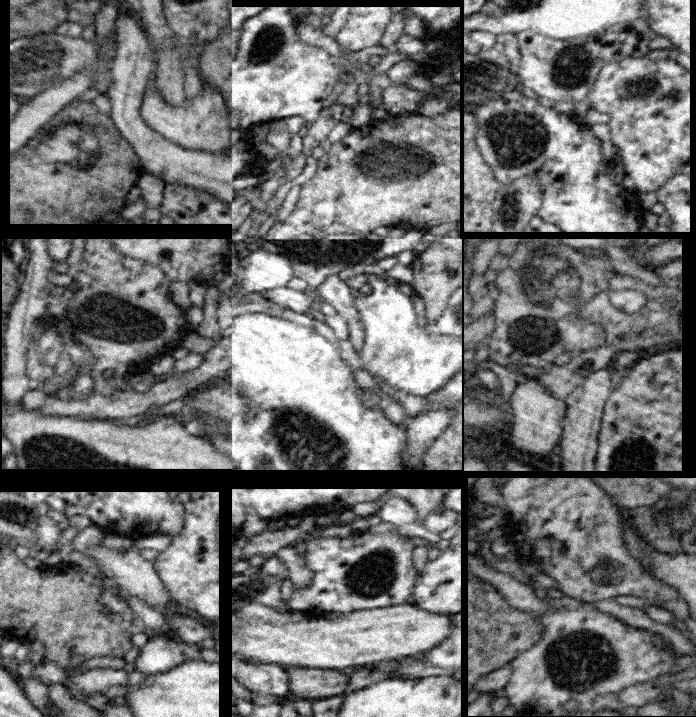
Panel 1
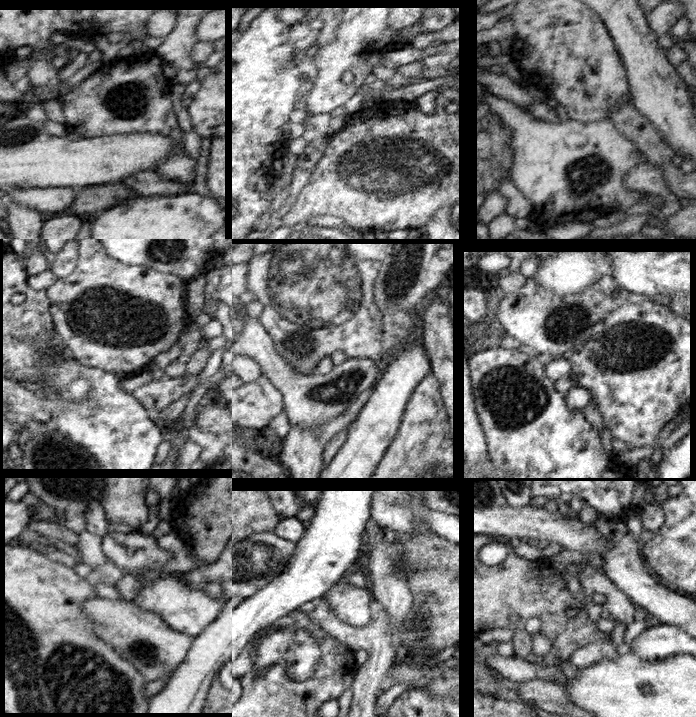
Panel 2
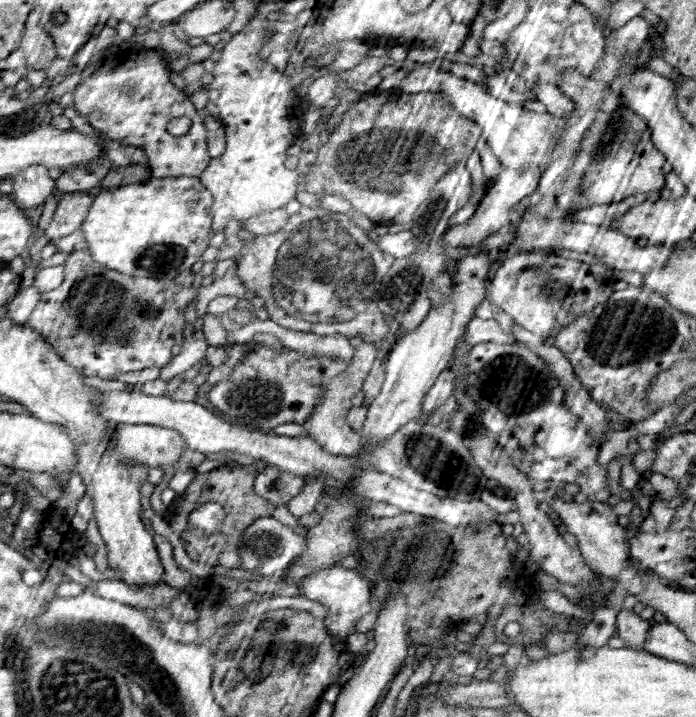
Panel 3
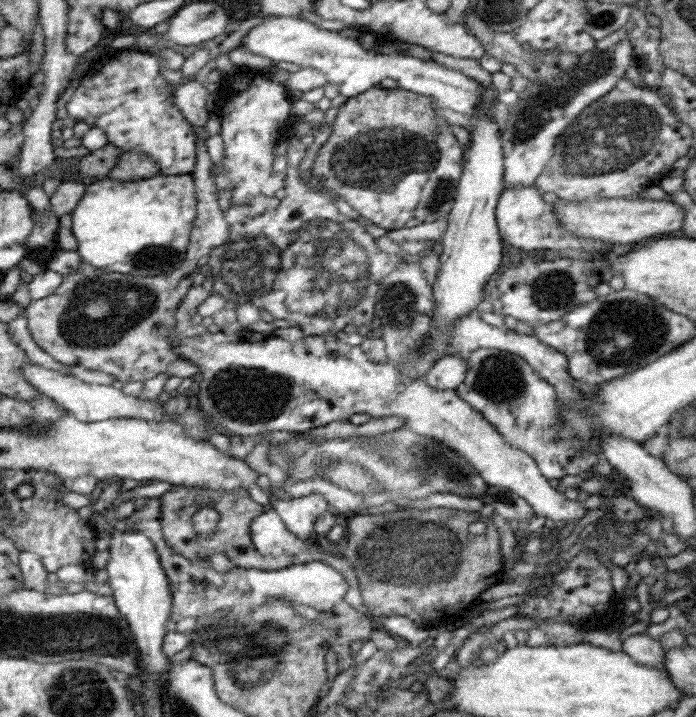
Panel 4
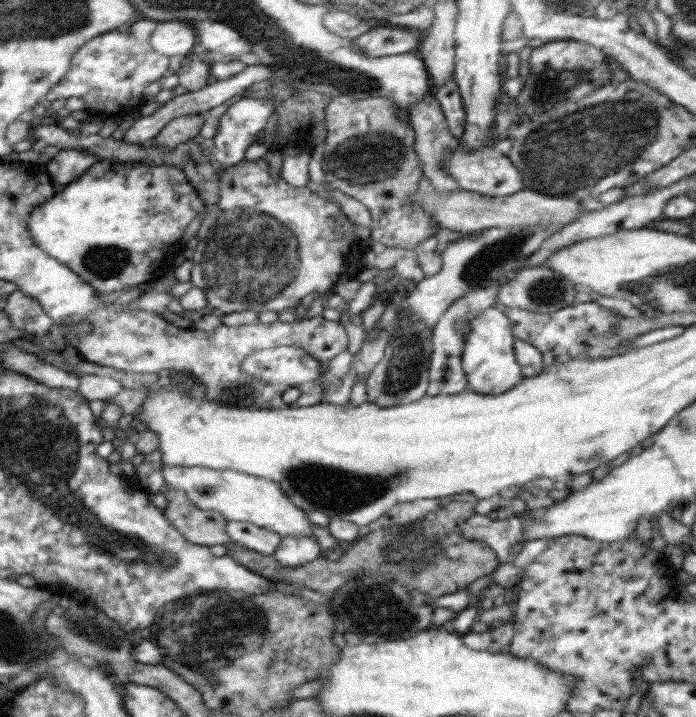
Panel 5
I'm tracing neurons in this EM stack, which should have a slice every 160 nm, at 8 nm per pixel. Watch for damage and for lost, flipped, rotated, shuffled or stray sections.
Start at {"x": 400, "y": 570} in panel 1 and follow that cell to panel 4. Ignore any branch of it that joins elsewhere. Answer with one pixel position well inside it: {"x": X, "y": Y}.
{"x": 124, "y": 94}

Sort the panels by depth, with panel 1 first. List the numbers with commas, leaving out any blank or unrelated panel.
1, 2, 3, 4, 5

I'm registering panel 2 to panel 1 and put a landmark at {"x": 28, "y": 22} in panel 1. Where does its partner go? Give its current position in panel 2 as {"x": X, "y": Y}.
{"x": 244, "y": 527}

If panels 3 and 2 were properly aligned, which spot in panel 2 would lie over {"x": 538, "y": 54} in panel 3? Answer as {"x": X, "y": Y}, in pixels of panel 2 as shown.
{"x": 550, "y": 54}

